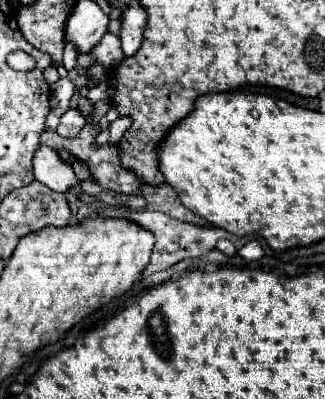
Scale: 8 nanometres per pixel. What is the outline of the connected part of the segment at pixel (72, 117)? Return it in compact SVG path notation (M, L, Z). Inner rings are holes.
M68 108L64 114L62 114L62 118L60 118L60 126L58 126L58 134L60 136L64 136L64 138L72 138L72 136L76 136L80 130L82 130L82 126L86 124L86 118L76 110L76 108Z

